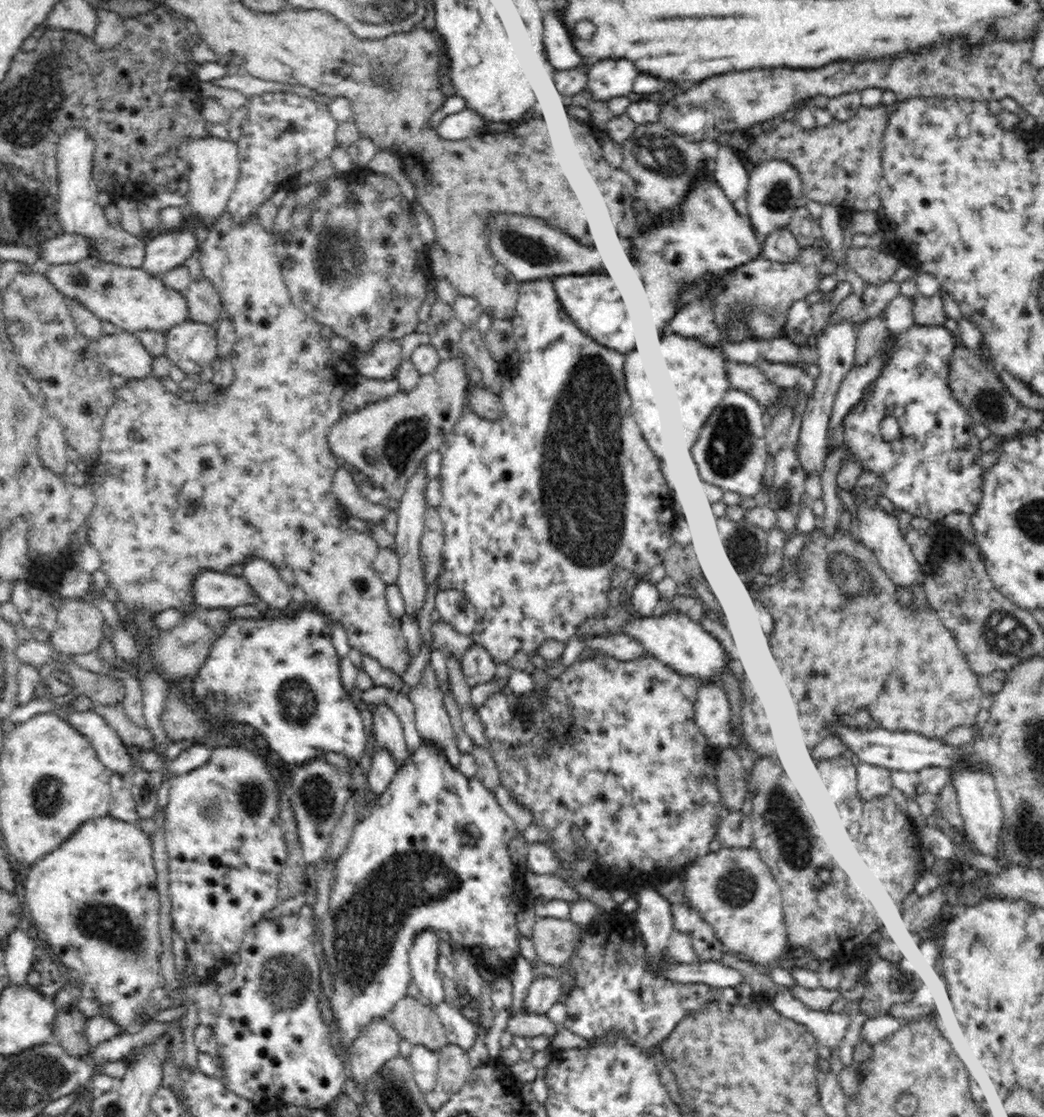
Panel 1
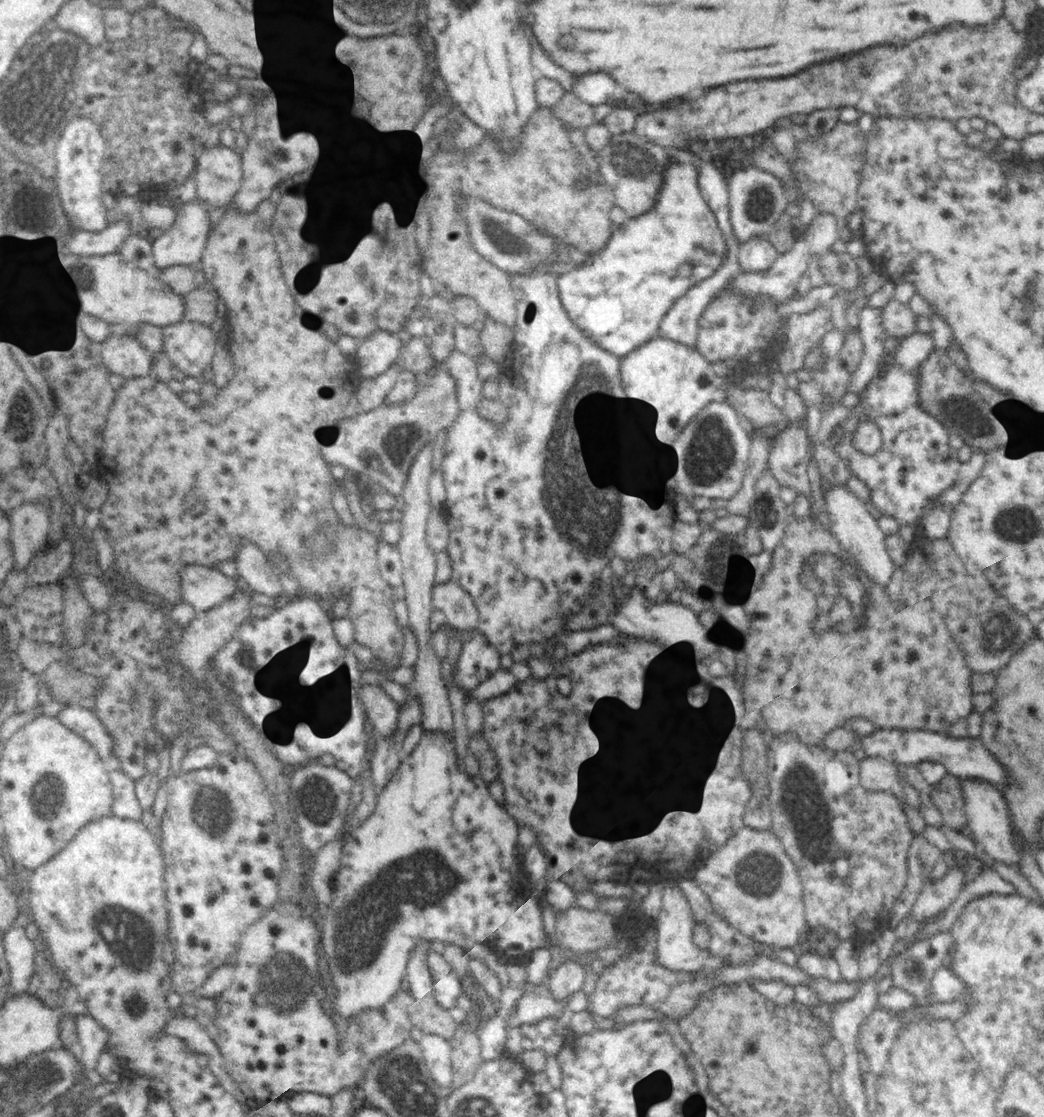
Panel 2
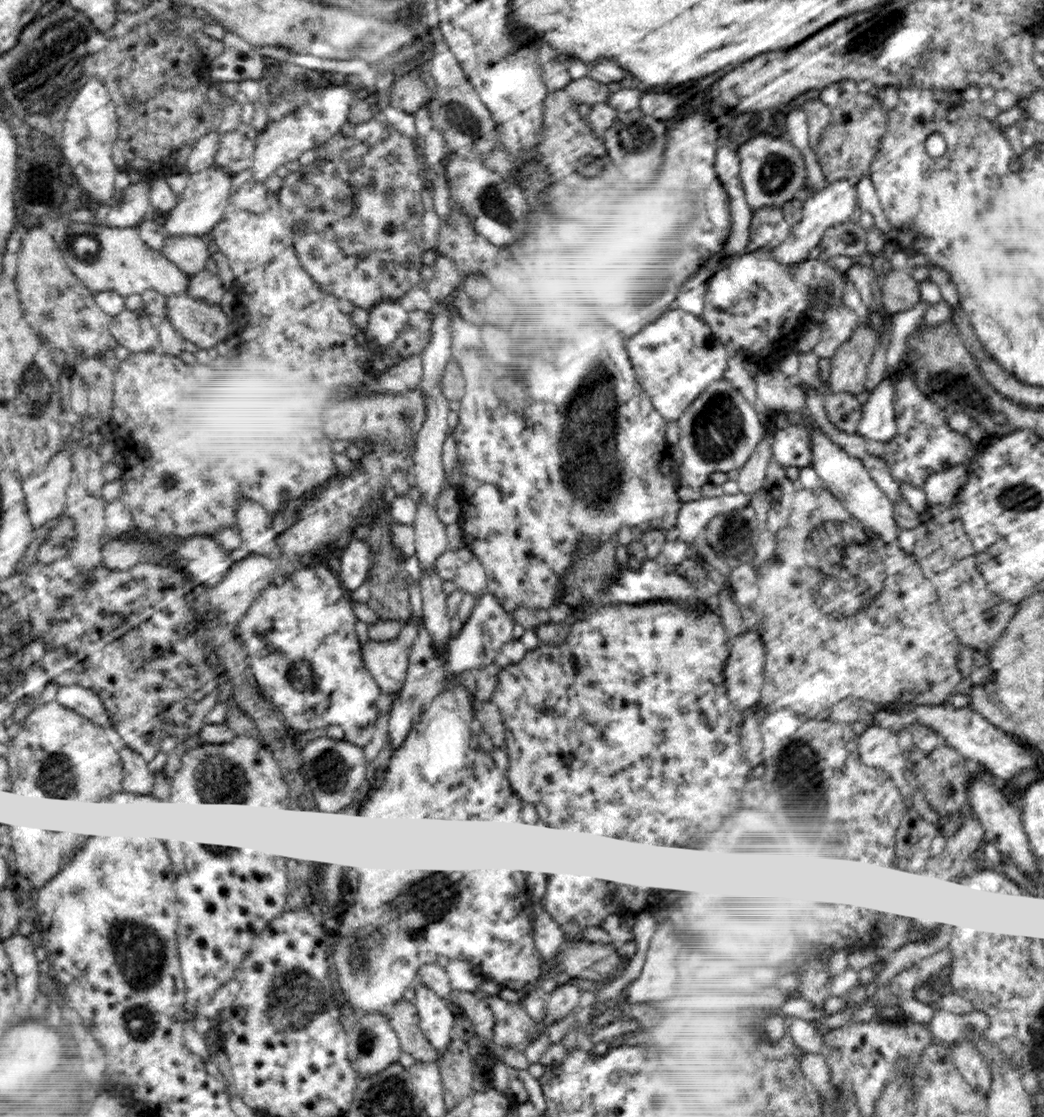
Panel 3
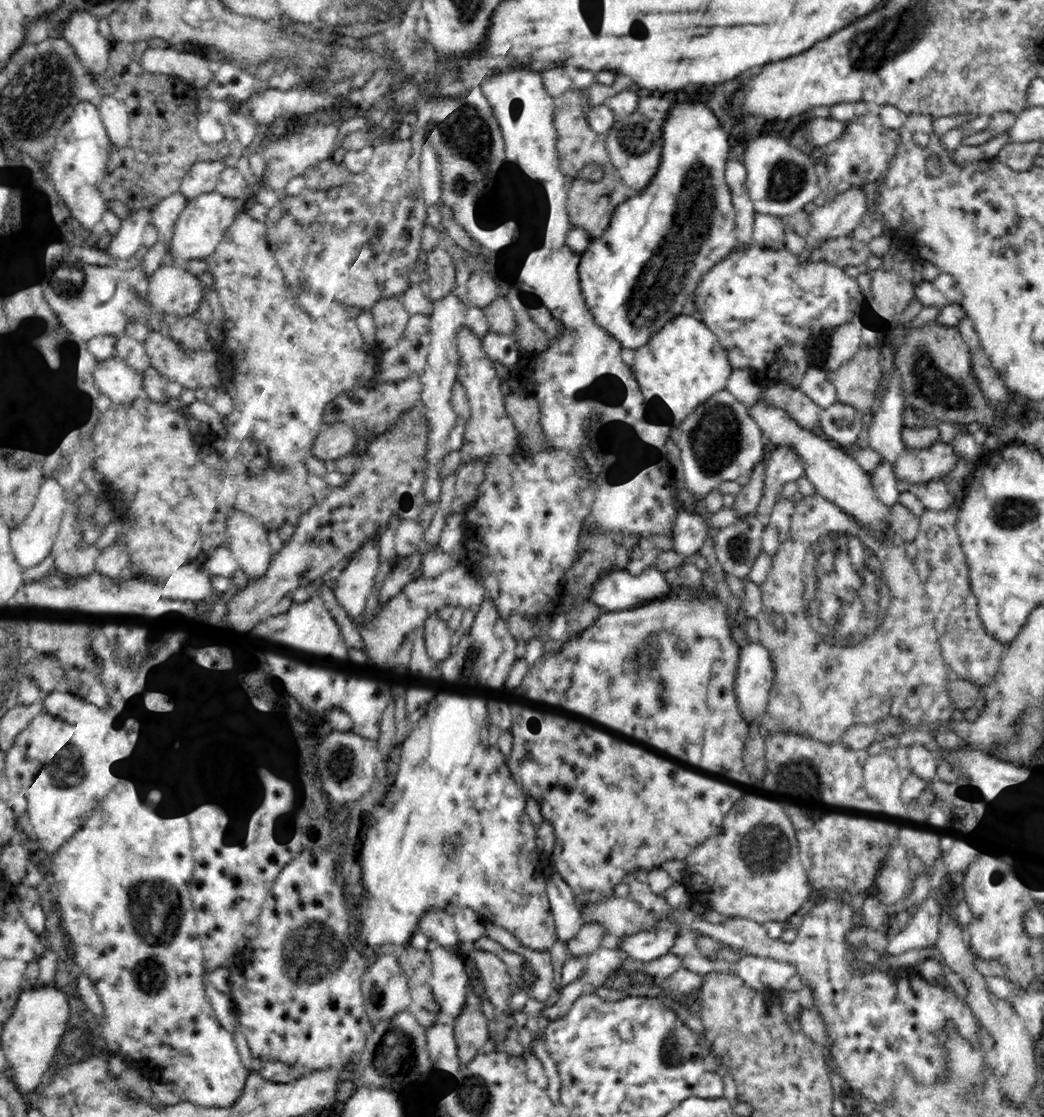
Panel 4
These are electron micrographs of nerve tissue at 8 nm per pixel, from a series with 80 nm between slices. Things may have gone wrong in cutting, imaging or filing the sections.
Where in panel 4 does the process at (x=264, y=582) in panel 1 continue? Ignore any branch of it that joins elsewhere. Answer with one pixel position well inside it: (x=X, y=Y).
(x=250, y=545)

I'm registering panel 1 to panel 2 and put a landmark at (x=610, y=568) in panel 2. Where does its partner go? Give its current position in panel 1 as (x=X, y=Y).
(x=607, y=567)

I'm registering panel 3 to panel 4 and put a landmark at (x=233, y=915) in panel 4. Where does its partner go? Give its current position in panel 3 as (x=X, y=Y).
(x=220, y=960)

